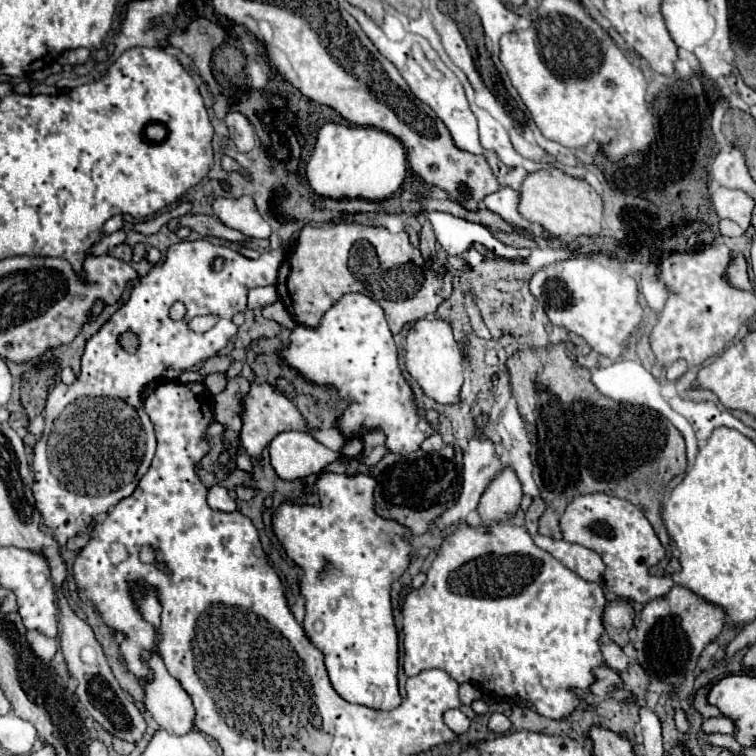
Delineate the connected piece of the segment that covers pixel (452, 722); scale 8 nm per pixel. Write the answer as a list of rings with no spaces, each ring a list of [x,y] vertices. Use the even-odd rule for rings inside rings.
[[[444,713],[444,723],[454,731],[454,733],[464,733],[470,725],[470,719],[464,717],[464,713]]]

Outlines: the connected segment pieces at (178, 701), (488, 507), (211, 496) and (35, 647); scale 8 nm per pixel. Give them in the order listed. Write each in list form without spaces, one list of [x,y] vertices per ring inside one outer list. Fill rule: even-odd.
[[[150,651],[148,657],[144,659],[144,663],[152,669],[154,677],[152,679],[144,679],[144,705],[150,711],[150,715],[154,717],[154,721],[166,729],[168,733],[174,735],[184,735],[186,731],[190,731],[194,727],[194,705],[190,695],[182,689],[182,685],[168,673],[162,657],[158,651]]]
[[[506,467],[490,487],[486,487],[478,513],[482,517],[482,525],[492,525],[492,523],[504,523],[510,521],[522,501],[522,485],[514,473],[512,467]]]
[[[212,485],[208,491],[208,505],[218,511],[236,511],[236,501],[224,485]]]
[[[26,631],[26,641],[28,641],[32,653],[44,663],[50,663],[52,657],[56,655],[56,651],[58,651],[58,641],[56,639],[46,639],[38,631]]]

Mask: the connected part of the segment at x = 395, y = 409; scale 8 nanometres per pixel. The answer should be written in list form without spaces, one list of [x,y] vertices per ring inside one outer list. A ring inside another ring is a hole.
[[[364,293],[342,295],[324,313],[318,327],[296,325],[290,333],[288,345],[278,349],[278,357],[288,367],[298,371],[308,383],[322,385],[322,387],[334,387],[338,391],[338,397],[348,403],[346,411],[338,417],[338,429],[346,439],[356,437],[356,435],[364,435],[372,429],[380,429],[386,435],[386,449],[390,453],[412,453],[412,451],[420,449],[420,445],[426,437],[438,433],[436,427],[432,427],[426,419],[420,417],[416,401],[412,399],[414,397],[412,387],[400,373],[396,345],[394,345],[392,333],[388,329],[382,307],[372,297],[368,297]]]

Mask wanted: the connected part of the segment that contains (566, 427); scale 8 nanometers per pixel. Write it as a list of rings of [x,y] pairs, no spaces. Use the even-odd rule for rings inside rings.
[[[554,343],[544,349],[522,349],[516,351],[508,361],[510,387],[512,395],[518,403],[518,411],[524,419],[530,443],[532,443],[532,463],[534,463],[534,481],[548,503],[548,509],[540,517],[540,535],[548,535],[552,539],[562,539],[558,519],[564,513],[566,505],[584,493],[602,491],[620,499],[628,499],[638,509],[644,509],[650,525],[660,537],[662,545],[670,553],[670,537],[660,517],[662,509],[662,491],[672,477],[686,471],[686,445],[682,433],[660,413],[648,407],[634,407],[628,403],[618,403],[606,395],[602,395],[594,383],[590,381],[590,369],[582,367],[574,359],[572,343]]]

